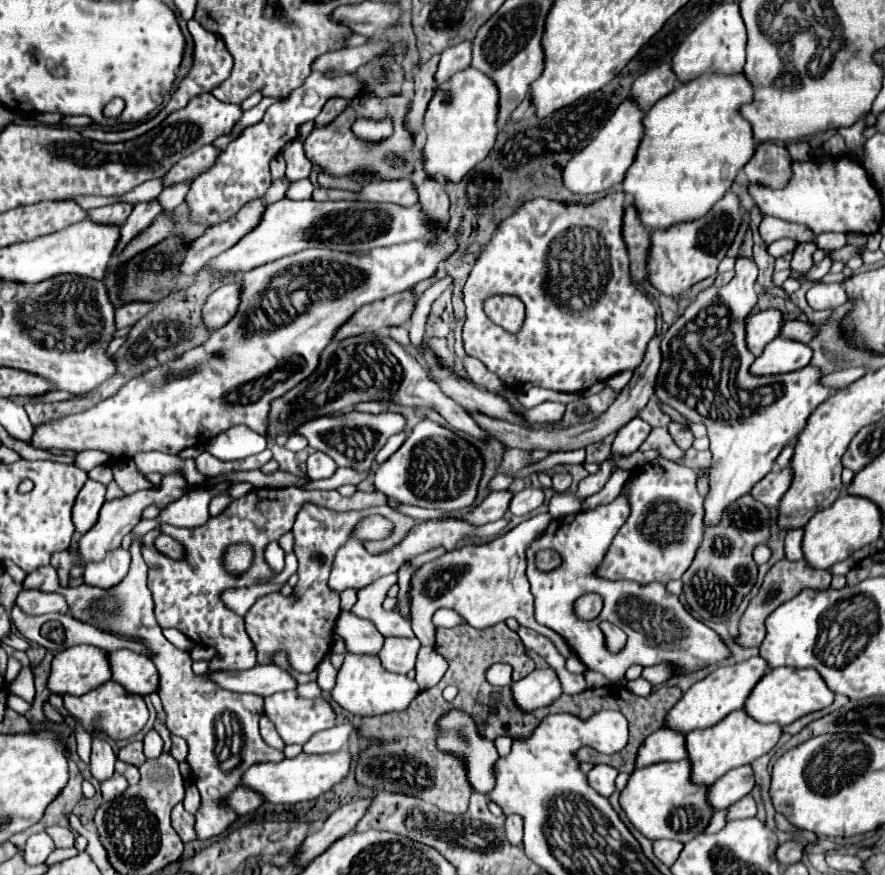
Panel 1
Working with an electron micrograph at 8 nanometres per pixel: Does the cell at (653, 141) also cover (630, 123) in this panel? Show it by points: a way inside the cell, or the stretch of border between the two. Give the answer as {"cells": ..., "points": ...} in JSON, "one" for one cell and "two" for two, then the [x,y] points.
{"cells":"two","points":[[620,187],[624,182],[630,165],[634,162],[638,147],[644,138],[643,118],[646,116],[646,111]]}

